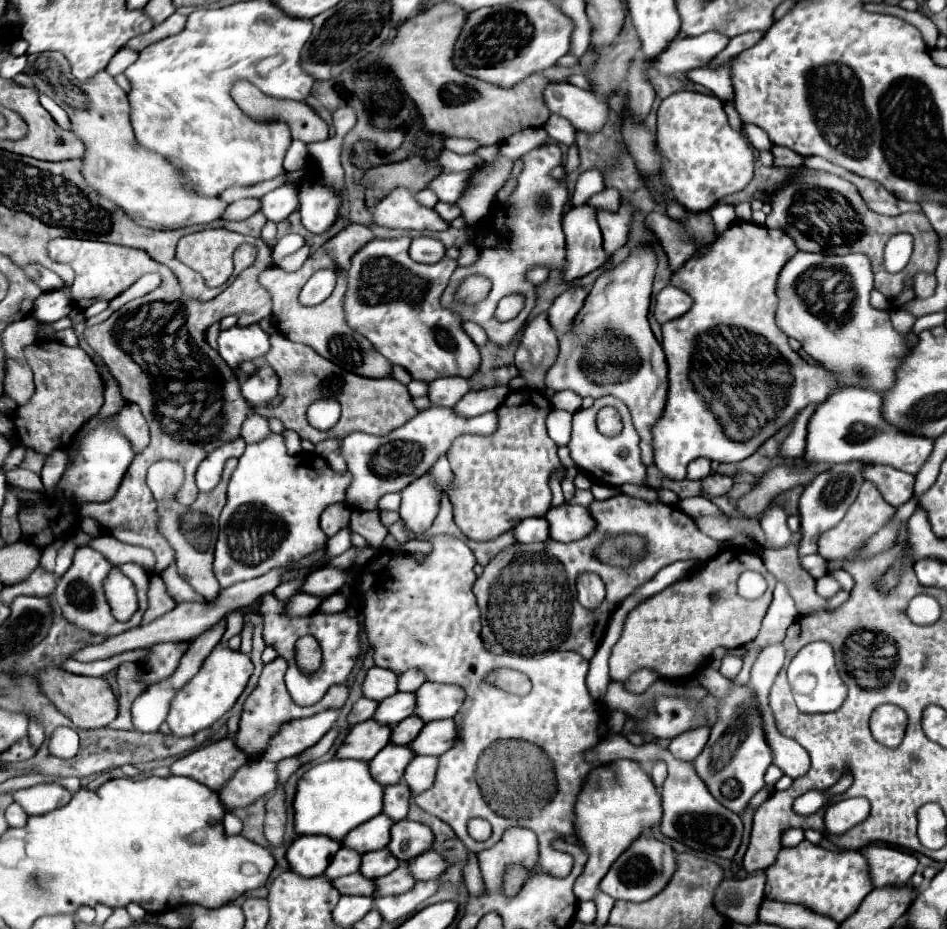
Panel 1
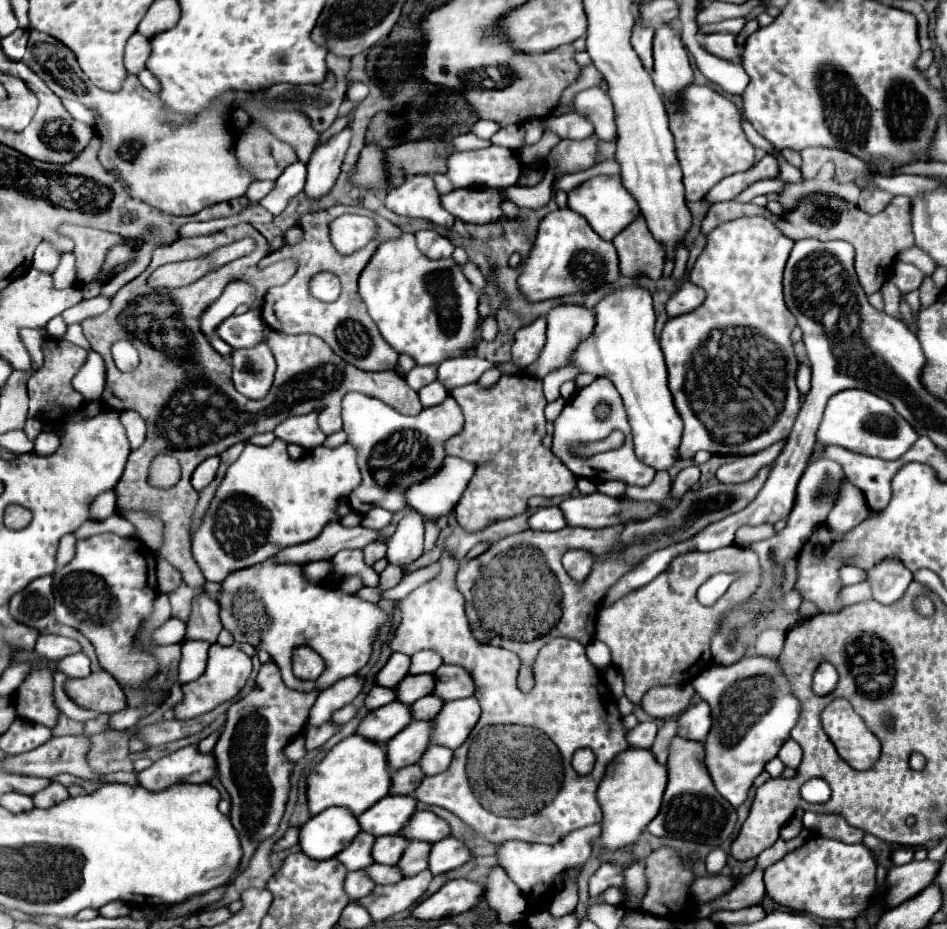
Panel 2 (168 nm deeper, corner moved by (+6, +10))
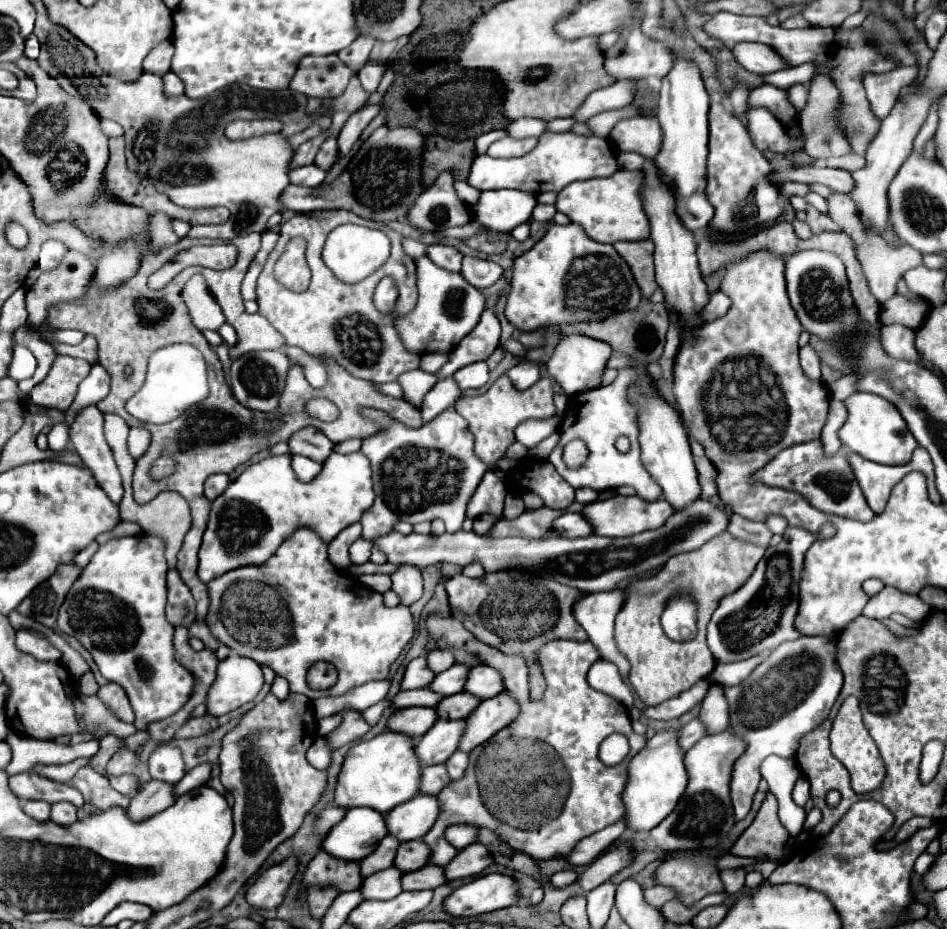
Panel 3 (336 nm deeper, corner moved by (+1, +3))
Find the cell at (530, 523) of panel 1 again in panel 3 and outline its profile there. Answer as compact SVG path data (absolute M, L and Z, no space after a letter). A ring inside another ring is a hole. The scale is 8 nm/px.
M566 511L554 521L554 529L560 531L562 537L588 537L594 533L592 525L582 513Z

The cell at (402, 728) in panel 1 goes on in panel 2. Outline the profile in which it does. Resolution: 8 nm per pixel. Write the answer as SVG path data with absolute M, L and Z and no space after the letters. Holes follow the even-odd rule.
M429 694L429 696L419 698L419 700L411 706L411 716L413 716L413 720L425 720L425 722L431 722L431 720L439 714L441 706L443 706L443 702L441 702L437 696Z

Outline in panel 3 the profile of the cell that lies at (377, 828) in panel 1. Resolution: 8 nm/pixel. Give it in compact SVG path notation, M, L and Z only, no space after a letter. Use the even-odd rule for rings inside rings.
M418 793L412 801L406 801L404 805L398 805L388 813L386 823L390 835L404 837L398 841L410 841L410 839L422 839L428 829L436 823L436 817L440 813L440 803L432 795Z

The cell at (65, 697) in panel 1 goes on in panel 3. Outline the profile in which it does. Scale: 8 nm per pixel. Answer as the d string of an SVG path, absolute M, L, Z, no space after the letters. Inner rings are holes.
M108 683L108 685L100 687L98 697L100 697L122 721L126 721L126 723L132 723L132 721L134 721L134 711L132 711L132 707L130 707L130 701L128 701L128 697L126 697L126 691L124 691L120 685Z

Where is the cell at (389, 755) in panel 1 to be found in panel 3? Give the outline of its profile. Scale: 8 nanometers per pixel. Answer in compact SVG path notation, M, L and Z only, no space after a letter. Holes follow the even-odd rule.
M456 719L456 721L436 721L432 729L428 729L418 745L416 745L416 755L424 765L436 765L436 763L446 763L448 757L458 749L460 737L464 735L466 721Z

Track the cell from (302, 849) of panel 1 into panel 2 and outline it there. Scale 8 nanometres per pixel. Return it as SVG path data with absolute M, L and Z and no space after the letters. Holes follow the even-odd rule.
M331 808L301 826L299 846L313 860L327 860L349 846L359 830L357 818L347 808Z

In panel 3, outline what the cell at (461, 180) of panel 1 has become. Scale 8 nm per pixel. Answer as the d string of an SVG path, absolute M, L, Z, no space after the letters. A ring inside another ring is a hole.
M572 131L566 133L544 133L538 139L534 151L522 157L512 159L494 159L490 155L478 155L472 163L468 183L480 191L486 189L518 189L522 185L540 185L538 193L544 191L562 191L568 183L580 179L594 179L594 177L608 177L618 171L616 163L616 149L610 145L608 139L602 137L584 137Z

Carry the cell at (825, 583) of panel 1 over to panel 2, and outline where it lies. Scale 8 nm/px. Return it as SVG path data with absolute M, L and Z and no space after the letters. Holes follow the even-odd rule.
M843 566L839 568L839 580L843 586L849 586L849 584L857 584L865 578L865 572L857 566Z

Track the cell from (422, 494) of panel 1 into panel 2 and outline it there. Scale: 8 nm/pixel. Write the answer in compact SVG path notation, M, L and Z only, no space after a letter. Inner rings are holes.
M415 510L405 512L401 522L397 524L395 534L387 542L389 564L399 564L401 568L405 568L413 560L417 560L423 554L423 534L425 534L423 516Z

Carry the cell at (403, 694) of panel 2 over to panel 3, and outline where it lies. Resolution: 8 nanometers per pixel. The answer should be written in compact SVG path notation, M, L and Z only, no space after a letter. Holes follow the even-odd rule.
M454 663L450 669L436 675L436 679L428 685L432 691L442 695L454 695L464 689L464 677L468 677L468 669L464 663Z

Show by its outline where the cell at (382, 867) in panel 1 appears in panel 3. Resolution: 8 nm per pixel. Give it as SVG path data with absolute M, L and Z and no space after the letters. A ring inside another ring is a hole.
M418 839L416 841L406 841L398 847L398 855L396 855L394 865L398 869L402 869L404 873L418 871L424 865L428 865L430 855L432 855L432 849L428 849L428 845L424 841L418 841Z

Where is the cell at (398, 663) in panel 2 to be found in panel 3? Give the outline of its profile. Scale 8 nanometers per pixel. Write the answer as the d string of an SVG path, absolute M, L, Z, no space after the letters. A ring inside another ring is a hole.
M418 657L412 659L406 667L404 679L402 679L402 689L420 689L420 687L428 687L434 681L434 673L432 669L428 669L428 661L426 657Z

